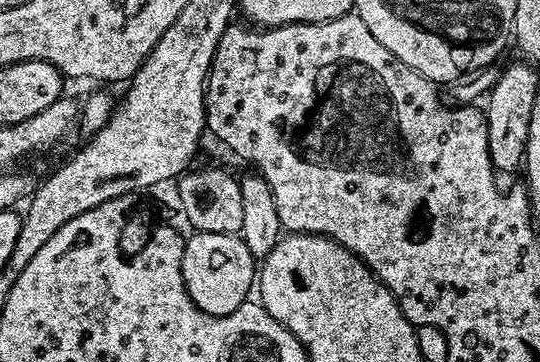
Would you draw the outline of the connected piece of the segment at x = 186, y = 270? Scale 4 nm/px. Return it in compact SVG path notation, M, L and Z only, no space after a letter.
M194 231L185 242L181 273L185 289L190 298L203 310L212 316L226 316L239 310L241 304L250 299L249 291L255 288L255 261L251 250L247 250L247 242L243 242L237 234L215 234L214 232Z

